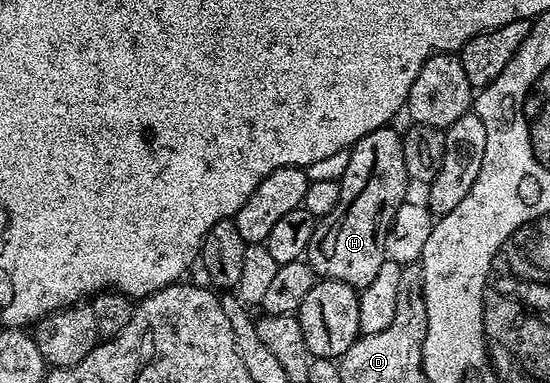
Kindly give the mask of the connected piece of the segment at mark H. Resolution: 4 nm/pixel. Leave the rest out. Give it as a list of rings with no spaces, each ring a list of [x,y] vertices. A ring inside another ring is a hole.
[[[386,127],[363,135],[349,150],[349,162],[340,182],[339,203],[335,203],[331,215],[318,220],[304,260],[318,278],[342,281],[360,291],[375,279],[379,267],[387,260],[385,236],[395,219],[395,211],[407,200],[405,192],[411,188],[407,163],[403,163],[401,133]]]

